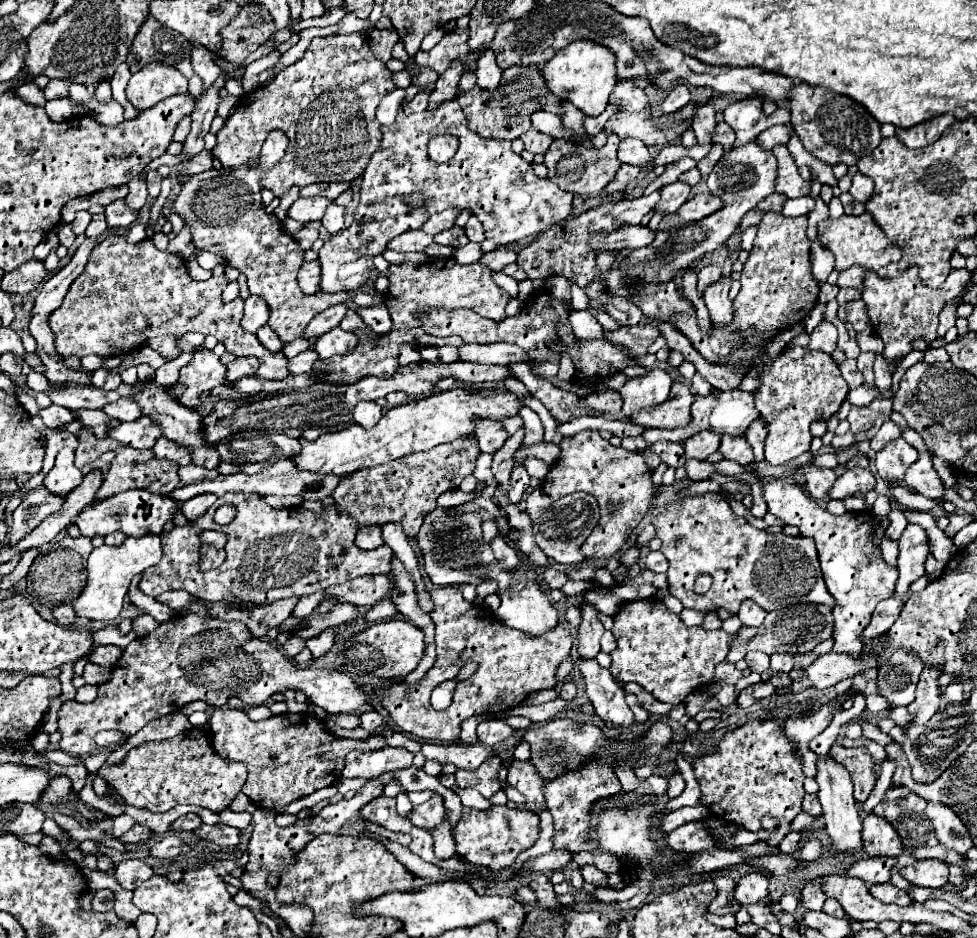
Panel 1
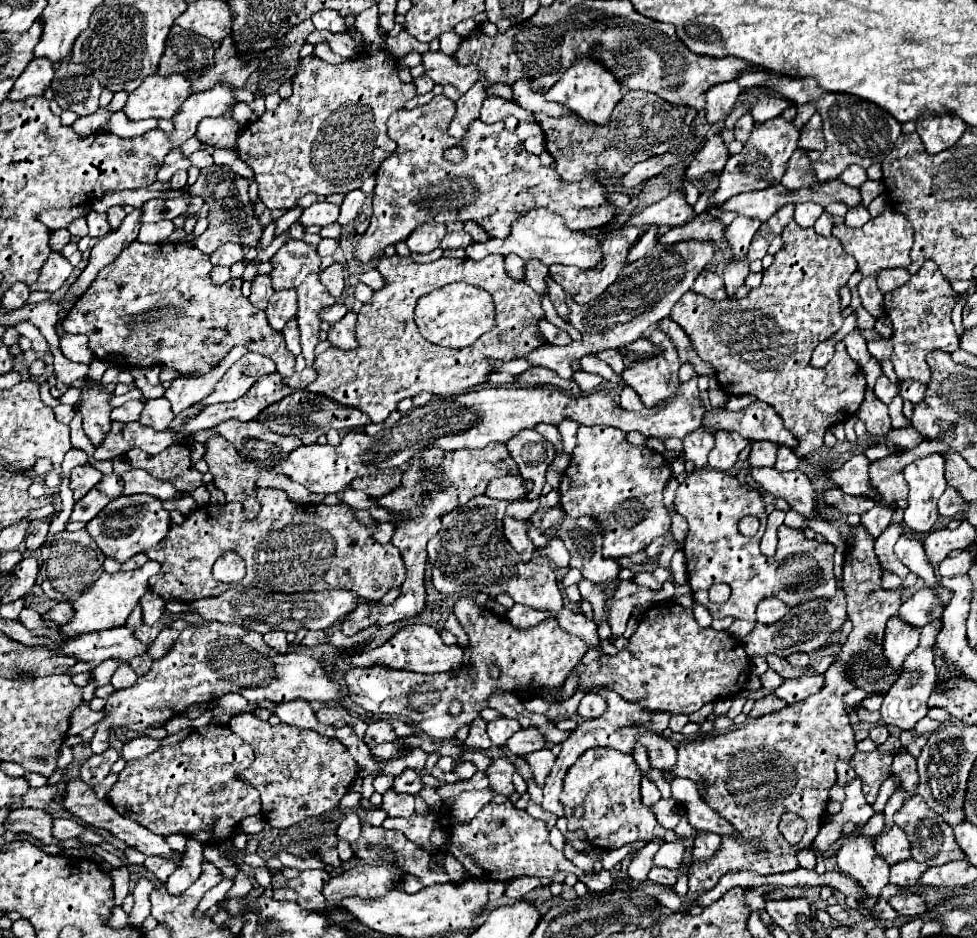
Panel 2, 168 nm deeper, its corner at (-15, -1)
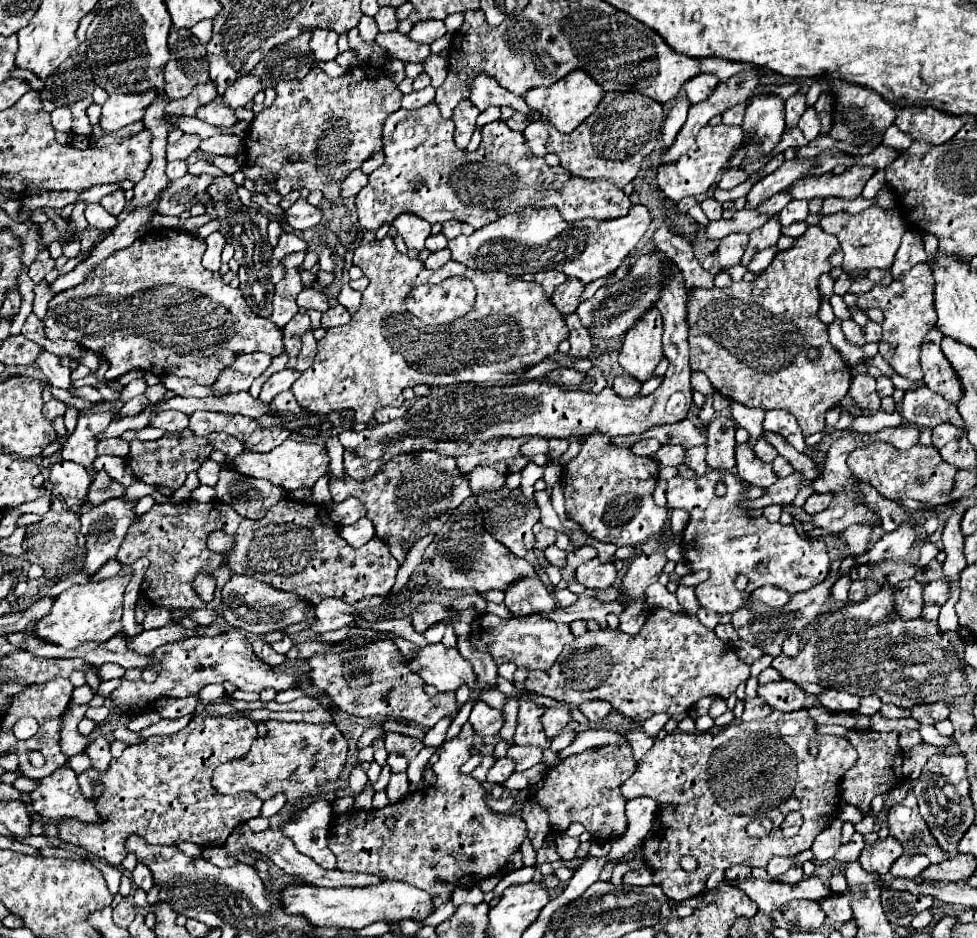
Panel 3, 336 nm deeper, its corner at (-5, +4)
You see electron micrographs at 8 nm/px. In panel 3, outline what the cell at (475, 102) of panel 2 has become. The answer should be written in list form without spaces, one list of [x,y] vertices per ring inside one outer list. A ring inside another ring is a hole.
[[[461,100],[461,104],[457,104],[457,108],[453,110],[457,148],[461,148],[461,150],[467,148],[467,144],[469,144],[469,140],[477,128],[477,124],[475,124],[477,116],[479,116],[479,110],[469,100]]]

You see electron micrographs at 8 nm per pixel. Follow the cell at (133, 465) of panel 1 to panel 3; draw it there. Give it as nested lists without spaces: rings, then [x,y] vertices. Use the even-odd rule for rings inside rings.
[[[185,428],[185,432],[165,432],[163,438],[147,442],[133,440],[130,443],[129,466],[133,468],[133,474],[145,482],[145,484],[153,484],[153,486],[167,486],[171,490],[177,490],[183,486],[185,478],[189,472],[195,472],[203,460],[211,454],[211,446],[207,442],[207,438],[199,438],[195,436],[191,430]]]

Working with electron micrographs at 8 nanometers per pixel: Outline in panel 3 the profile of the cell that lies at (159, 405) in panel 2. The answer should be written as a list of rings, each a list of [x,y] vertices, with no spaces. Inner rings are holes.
[[[163,410],[163,412],[155,412],[155,416],[151,418],[153,428],[165,428],[167,432],[181,432],[183,428],[187,428],[187,420],[189,416],[177,410]]]

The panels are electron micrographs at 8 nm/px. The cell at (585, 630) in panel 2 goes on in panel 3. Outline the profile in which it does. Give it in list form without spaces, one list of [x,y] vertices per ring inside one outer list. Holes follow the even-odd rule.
[[[521,580],[513,584],[505,592],[505,606],[509,606],[509,612],[513,618],[523,618],[527,614],[541,614],[541,612],[553,612],[557,608],[553,596],[547,592],[543,582],[539,580]]]

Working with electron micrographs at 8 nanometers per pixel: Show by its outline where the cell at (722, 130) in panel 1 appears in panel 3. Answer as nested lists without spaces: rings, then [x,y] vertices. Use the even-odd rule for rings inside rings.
[[[737,104],[729,110],[723,112],[723,124],[733,124],[733,126],[741,126],[741,120],[743,120],[743,112],[745,112],[745,106],[747,104]]]

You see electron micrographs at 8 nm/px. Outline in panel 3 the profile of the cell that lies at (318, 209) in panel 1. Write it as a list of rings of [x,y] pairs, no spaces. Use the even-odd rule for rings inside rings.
[[[299,198],[287,212],[285,212],[285,220],[289,226],[293,226],[295,230],[305,230],[305,228],[313,228],[321,222],[323,212],[319,206],[309,204],[305,198]]]

